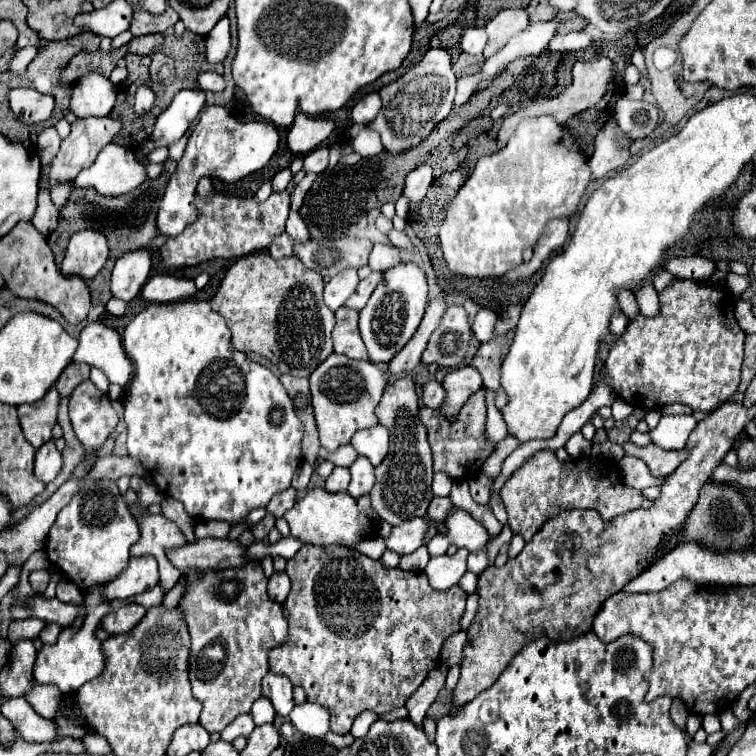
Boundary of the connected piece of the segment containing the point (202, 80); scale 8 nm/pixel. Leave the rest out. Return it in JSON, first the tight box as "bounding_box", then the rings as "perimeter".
{"bounding_box":[197,72,225,90],"perimeter":[[[201,72],[199,78],[197,78],[197,82],[199,82],[199,86],[201,86],[203,90],[221,90],[219,84],[215,84],[215,82],[225,82],[225,80],[223,80],[223,76],[217,74],[217,72]]]}

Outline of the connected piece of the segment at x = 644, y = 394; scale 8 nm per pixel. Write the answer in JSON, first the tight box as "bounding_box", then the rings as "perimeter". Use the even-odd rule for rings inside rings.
{"bounding_box":[603,278,745,410],"perimeter":[[[677,278],[673,280],[663,292],[659,292],[659,314],[657,316],[643,316],[643,314],[637,314],[635,318],[629,318],[629,324],[625,328],[625,332],[617,338],[617,342],[613,344],[607,360],[603,362],[603,372],[607,376],[607,384],[611,386],[611,390],[617,394],[617,398],[625,400],[627,404],[631,406],[639,406],[639,408],[645,408],[645,410],[653,410],[653,408],[661,408],[661,406],[667,406],[667,404],[673,404],[673,402],[683,402],[683,404],[689,404],[693,410],[715,410],[721,402],[727,402],[737,386],[739,386],[739,372],[741,372],[741,362],[743,362],[743,340],[745,340],[745,332],[741,330],[741,326],[737,324],[735,320],[735,298],[731,294],[731,290],[725,286],[725,282],[721,284],[715,284],[715,282],[707,282],[707,280],[693,280],[693,278]]]}

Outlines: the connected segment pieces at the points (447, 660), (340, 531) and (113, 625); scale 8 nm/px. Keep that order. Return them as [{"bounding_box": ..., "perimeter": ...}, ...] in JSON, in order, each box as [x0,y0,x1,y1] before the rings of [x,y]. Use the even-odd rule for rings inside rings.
[{"bounding_box":[441,632,467,666],"perimeter":[[[457,632],[455,636],[451,636],[451,640],[443,644],[443,650],[441,650],[441,662],[447,664],[447,666],[461,664],[465,642],[467,642],[467,634],[465,634],[465,632]]]},{"bounding_box":[283,488,379,546],"perimeter":[[[313,488],[301,494],[291,510],[285,512],[283,516],[289,522],[291,536],[305,542],[305,544],[319,544],[319,546],[329,546],[329,544],[341,544],[341,546],[353,546],[377,532],[375,526],[379,526],[377,514],[373,512],[369,504],[369,496],[353,498],[349,492],[339,492],[331,494],[325,492],[323,488]]]},{"bounding_box":[101,602,145,634],"perimeter":[[[131,602],[131,604],[121,606],[117,612],[107,614],[101,622],[101,628],[107,630],[109,634],[123,634],[135,628],[143,616],[145,616],[145,608]]]}]

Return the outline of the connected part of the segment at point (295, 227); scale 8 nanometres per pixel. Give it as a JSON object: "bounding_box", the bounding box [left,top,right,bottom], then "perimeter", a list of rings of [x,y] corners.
{"bounding_box":[287,210,309,240],"perimeter":[[[291,210],[289,212],[289,218],[287,218],[287,234],[295,240],[307,240],[309,238],[309,232],[307,232],[307,226],[305,222],[301,220],[299,212]]]}

